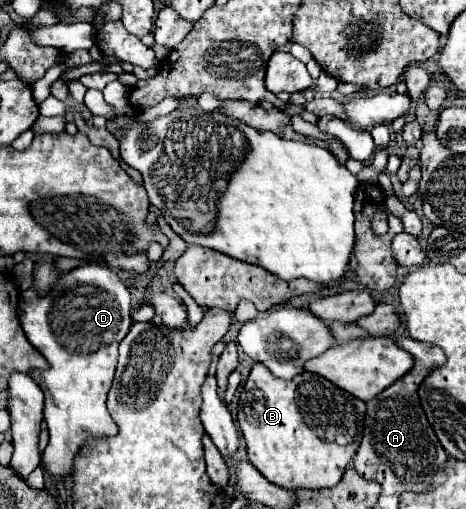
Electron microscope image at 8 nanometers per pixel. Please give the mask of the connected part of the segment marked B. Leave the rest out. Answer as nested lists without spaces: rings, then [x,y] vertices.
[[[254,363],[238,401],[238,425],[246,441],[248,461],[268,481],[286,489],[334,487],[342,479],[348,461],[356,455],[364,429],[364,413],[364,401],[352,397],[320,375],[300,373],[292,381],[282,381],[274,377],[262,363]]]

